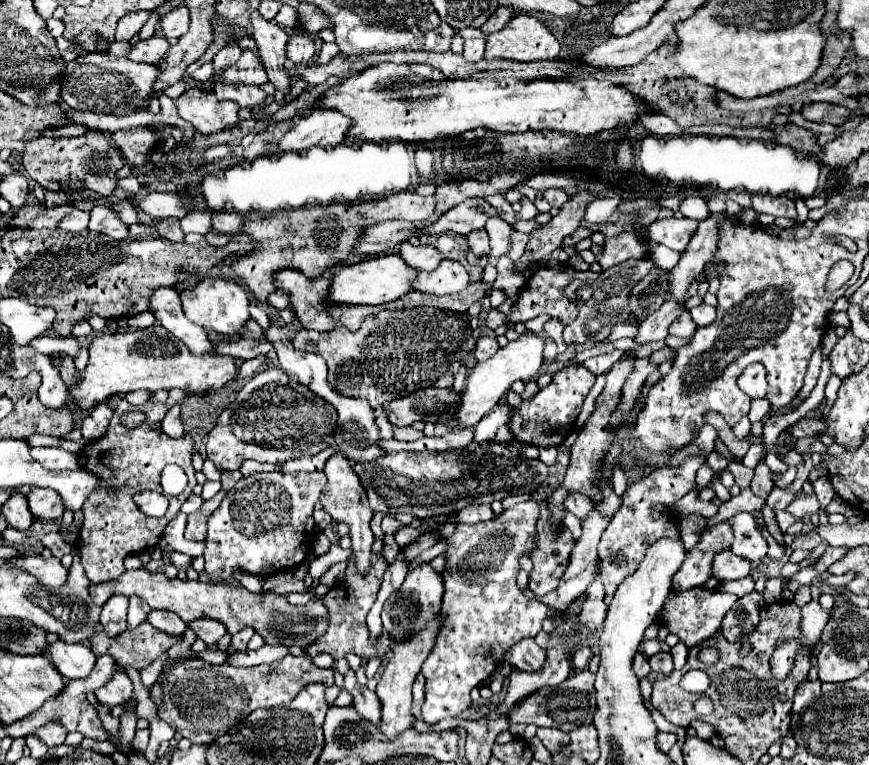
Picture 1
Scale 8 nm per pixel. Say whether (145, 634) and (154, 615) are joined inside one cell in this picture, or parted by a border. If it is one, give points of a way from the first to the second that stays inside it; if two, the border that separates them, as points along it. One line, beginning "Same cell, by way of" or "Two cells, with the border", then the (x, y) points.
Two cells, with the border (147, 621), (149, 622), (149, 624), (151, 624), (151, 626), (153, 626), (153, 628), (157, 628), (158, 631), (165, 632), (166, 635), (183, 635)

